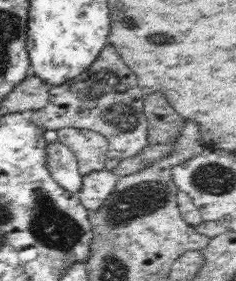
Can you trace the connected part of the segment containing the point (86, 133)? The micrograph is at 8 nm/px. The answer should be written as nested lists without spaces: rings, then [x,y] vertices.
[[[61,128],[57,141],[68,146],[77,157],[79,173],[82,175],[105,169],[108,140],[102,134],[87,129]]]

